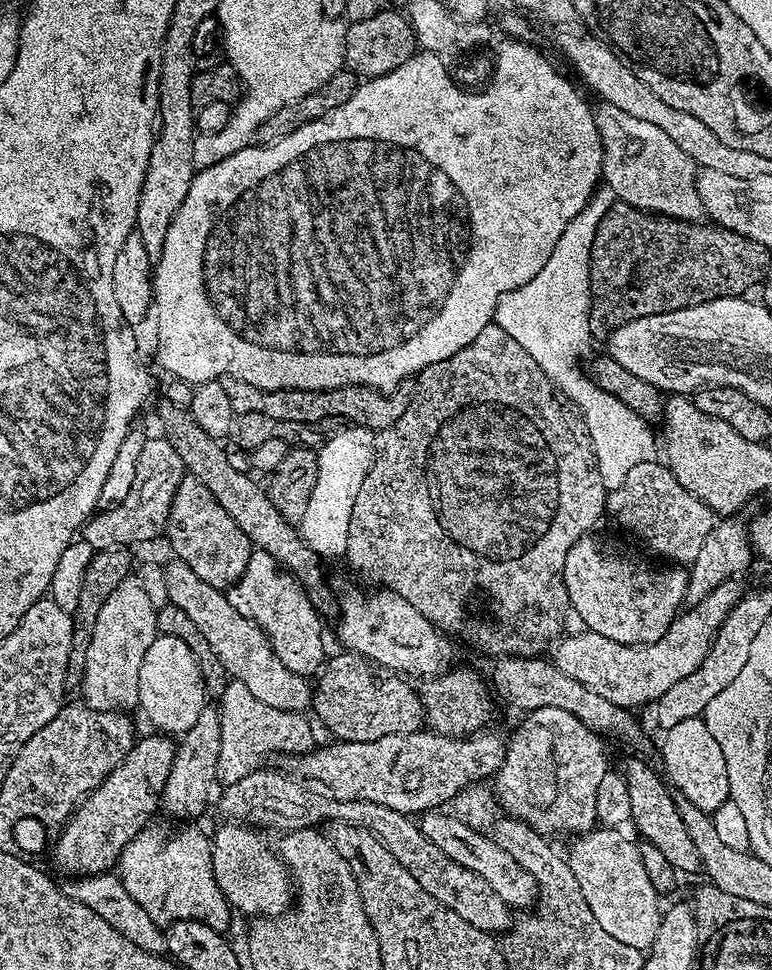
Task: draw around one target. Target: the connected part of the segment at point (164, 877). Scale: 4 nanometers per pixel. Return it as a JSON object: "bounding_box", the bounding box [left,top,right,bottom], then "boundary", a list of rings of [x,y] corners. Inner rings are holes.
{"bounding_box":[118,826,233,933],"boundary":[[[156,826],[143,828],[122,850],[118,875],[130,898],[146,910],[160,929],[179,920],[206,922],[214,930],[227,933],[233,911],[216,881],[214,853],[209,833],[184,828],[163,840]]]}

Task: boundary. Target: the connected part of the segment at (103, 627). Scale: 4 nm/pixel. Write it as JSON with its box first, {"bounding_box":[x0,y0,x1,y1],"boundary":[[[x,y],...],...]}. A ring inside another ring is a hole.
{"bounding_box":[79,579,157,712],"boundary":[[[139,579],[123,580],[118,590],[102,602],[98,622],[94,622],[90,646],[86,650],[84,677],[79,687],[79,691],[84,692],[83,703],[103,712],[135,709],[140,702],[138,670],[142,670],[142,658],[156,641],[157,635],[156,608],[150,602],[150,594],[146,594]]]}

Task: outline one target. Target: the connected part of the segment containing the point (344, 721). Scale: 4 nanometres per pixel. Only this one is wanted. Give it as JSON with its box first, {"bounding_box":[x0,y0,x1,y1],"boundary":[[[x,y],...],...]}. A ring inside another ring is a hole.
{"bounding_box":[311,651,425,742],"boundary":[[[337,651],[337,656],[329,655],[322,671],[315,677],[312,693],[311,711],[316,711],[315,719],[325,724],[340,742],[374,742],[378,738],[386,738],[390,734],[406,734],[419,732],[425,723],[424,707],[420,701],[420,693],[407,684],[409,681],[400,674],[384,674],[376,676],[377,669],[365,657],[357,652]]]}

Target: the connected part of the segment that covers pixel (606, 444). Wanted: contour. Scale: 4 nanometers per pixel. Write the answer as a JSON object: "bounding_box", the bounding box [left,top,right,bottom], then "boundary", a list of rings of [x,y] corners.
{"bounding_box":[494,186,658,490],"boundary":[[[607,186],[597,187],[588,199],[588,205],[569,222],[566,230],[562,230],[562,238],[558,238],[558,246],[554,246],[554,254],[550,254],[546,266],[542,266],[542,270],[538,270],[538,274],[534,274],[534,278],[530,282],[526,282],[526,286],[518,286],[505,294],[496,303],[494,317],[494,322],[498,327],[506,330],[506,334],[510,334],[510,338],[514,338],[514,342],[518,342],[518,346],[522,346],[526,350],[526,354],[530,354],[530,358],[534,358],[534,362],[538,362],[538,366],[542,366],[545,374],[552,379],[552,383],[573,404],[583,405],[584,392],[586,395],[592,396],[588,400],[588,412],[586,411],[588,437],[592,439],[596,465],[602,474],[604,487],[608,490],[622,486],[622,478],[626,478],[626,474],[630,474],[630,470],[634,470],[634,466],[638,466],[638,462],[656,460],[658,456],[658,440],[657,437],[656,440],[652,437],[652,432],[648,429],[651,428],[649,421],[645,420],[643,416],[639,416],[634,410],[630,410],[630,406],[623,404],[617,396],[606,394],[591,382],[586,383],[585,373],[583,376],[579,372],[580,355],[583,354],[588,340],[593,339],[588,325],[588,309],[592,299],[590,278],[588,277],[590,250],[598,222],[604,217],[605,212],[612,209],[613,203],[614,197],[610,189]]]}

